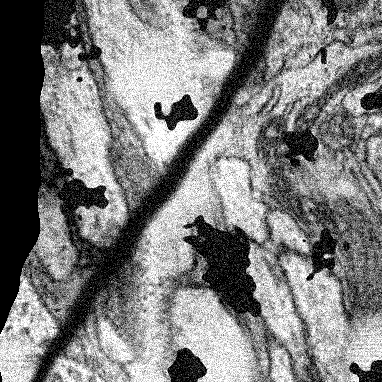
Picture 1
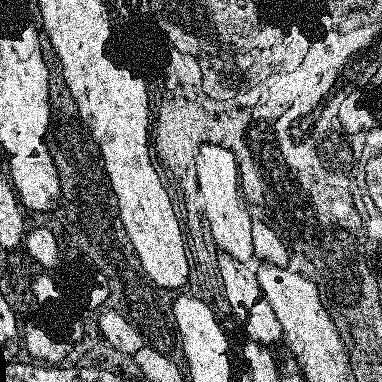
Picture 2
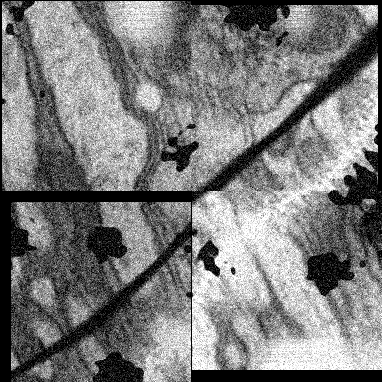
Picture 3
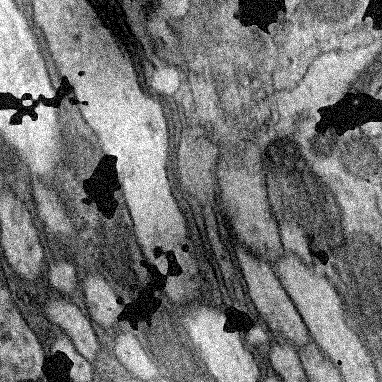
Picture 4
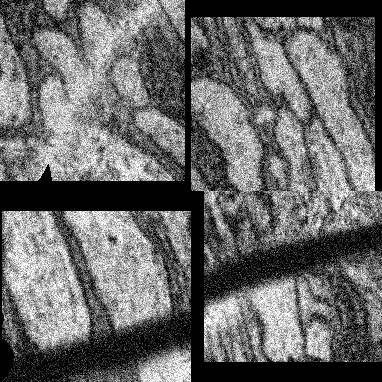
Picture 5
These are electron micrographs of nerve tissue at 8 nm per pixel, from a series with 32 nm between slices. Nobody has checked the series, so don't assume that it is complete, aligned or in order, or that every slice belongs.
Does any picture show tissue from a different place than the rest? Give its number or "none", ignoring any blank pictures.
none

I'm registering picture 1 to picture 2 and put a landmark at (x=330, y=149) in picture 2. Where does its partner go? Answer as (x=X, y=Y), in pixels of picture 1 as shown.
(x=332, y=130)

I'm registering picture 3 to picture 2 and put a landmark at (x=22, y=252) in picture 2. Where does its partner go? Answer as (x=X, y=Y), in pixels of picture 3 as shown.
(x=25, y=302)

